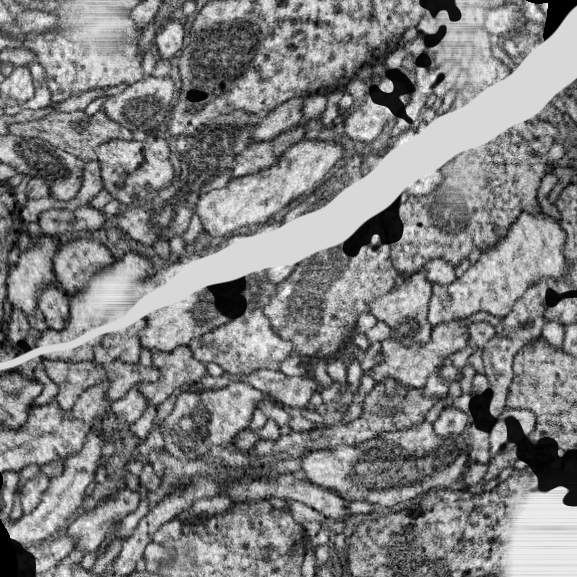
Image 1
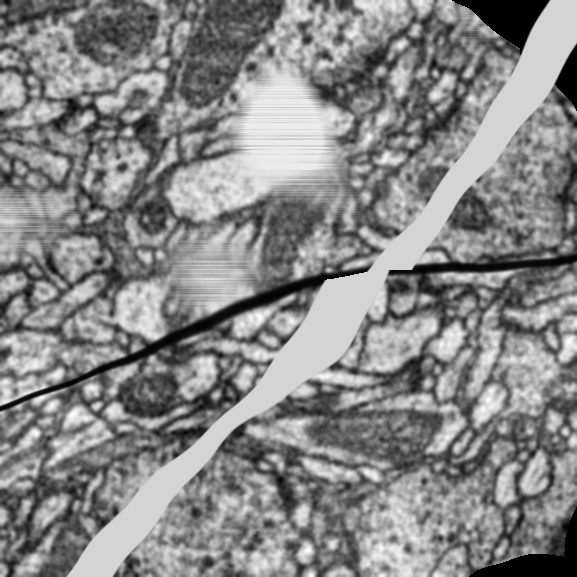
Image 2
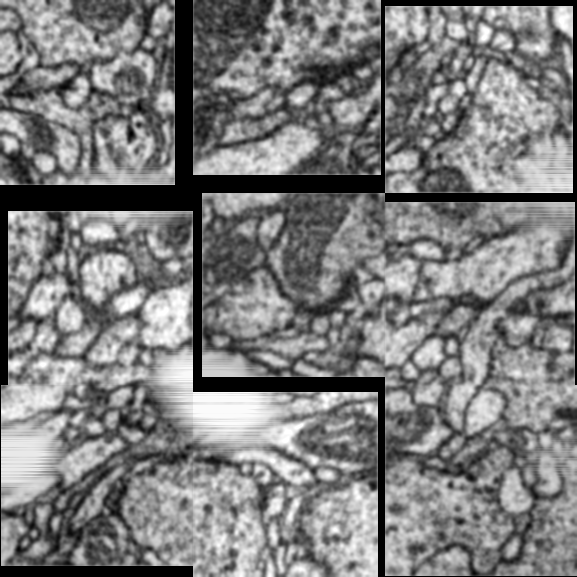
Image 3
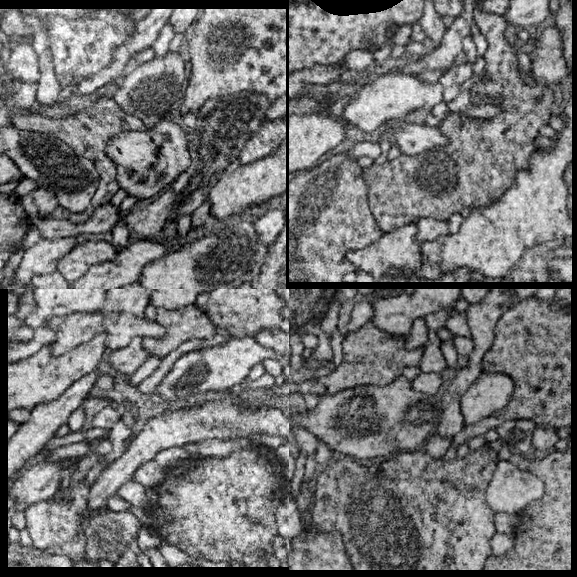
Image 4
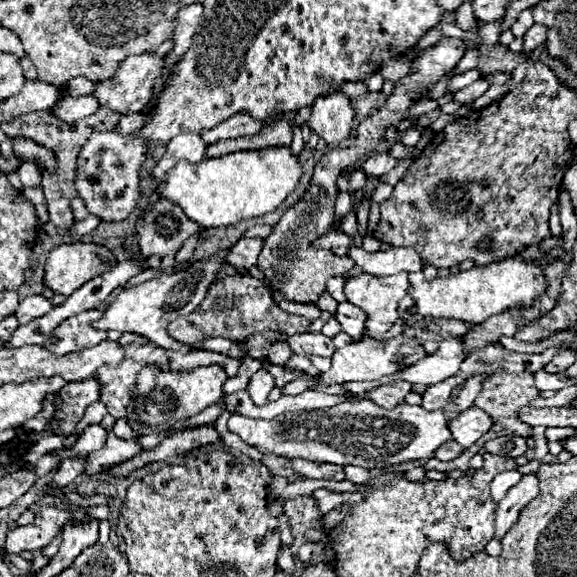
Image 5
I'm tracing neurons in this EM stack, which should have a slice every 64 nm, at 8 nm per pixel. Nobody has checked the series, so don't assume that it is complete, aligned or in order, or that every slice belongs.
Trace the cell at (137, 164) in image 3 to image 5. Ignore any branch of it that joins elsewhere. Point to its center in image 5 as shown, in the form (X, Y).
(108, 169)

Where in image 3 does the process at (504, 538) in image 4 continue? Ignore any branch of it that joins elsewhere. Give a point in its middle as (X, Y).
(511, 551)

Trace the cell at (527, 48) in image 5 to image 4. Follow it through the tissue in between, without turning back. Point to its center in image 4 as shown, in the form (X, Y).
(531, 7)

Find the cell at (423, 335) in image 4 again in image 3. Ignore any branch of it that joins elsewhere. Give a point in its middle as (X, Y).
(411, 373)

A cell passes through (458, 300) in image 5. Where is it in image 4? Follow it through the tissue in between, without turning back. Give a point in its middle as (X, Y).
(534, 211)

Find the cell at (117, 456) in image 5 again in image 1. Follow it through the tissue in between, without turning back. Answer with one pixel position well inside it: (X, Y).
(89, 531)

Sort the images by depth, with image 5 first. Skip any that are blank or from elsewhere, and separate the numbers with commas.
5, 2, 3, 1, 4

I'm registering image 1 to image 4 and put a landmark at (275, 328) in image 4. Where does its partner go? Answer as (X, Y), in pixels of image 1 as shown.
(274, 372)

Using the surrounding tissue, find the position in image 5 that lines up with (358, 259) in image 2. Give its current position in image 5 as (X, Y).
(357, 279)

